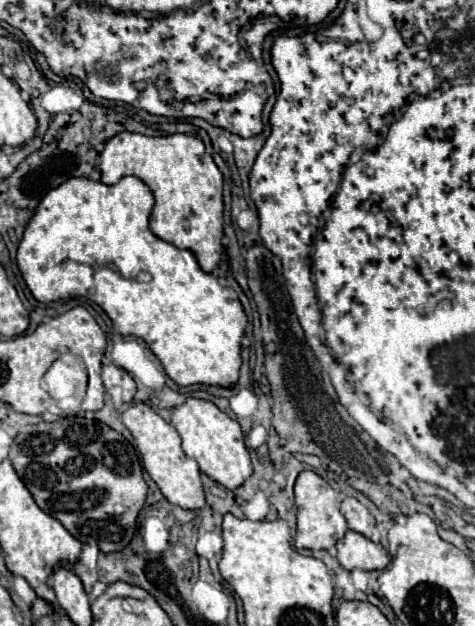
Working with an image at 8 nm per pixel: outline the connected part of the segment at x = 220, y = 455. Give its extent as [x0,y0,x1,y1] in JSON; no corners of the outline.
[172,398,252,490]

